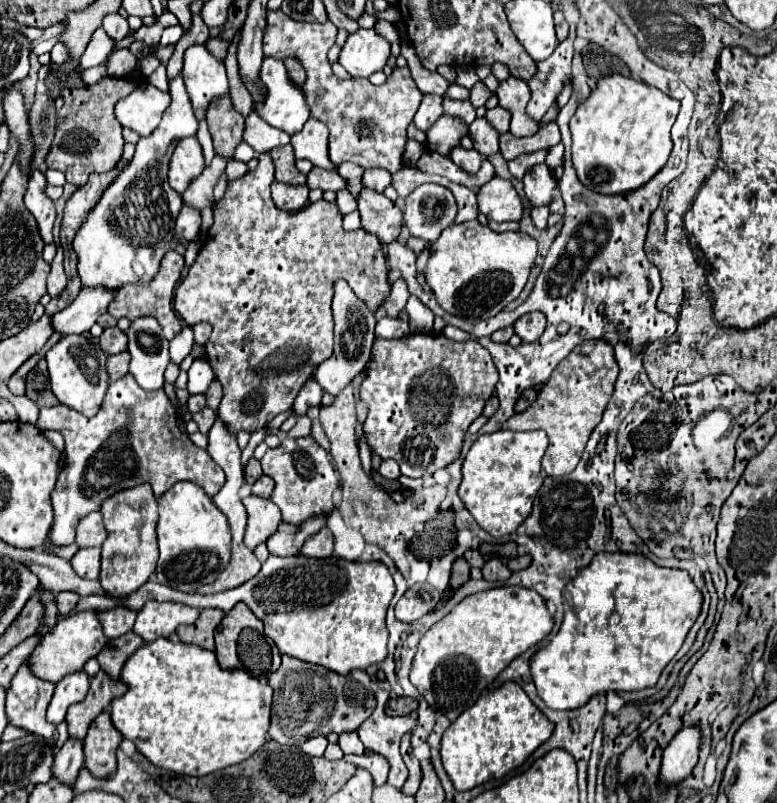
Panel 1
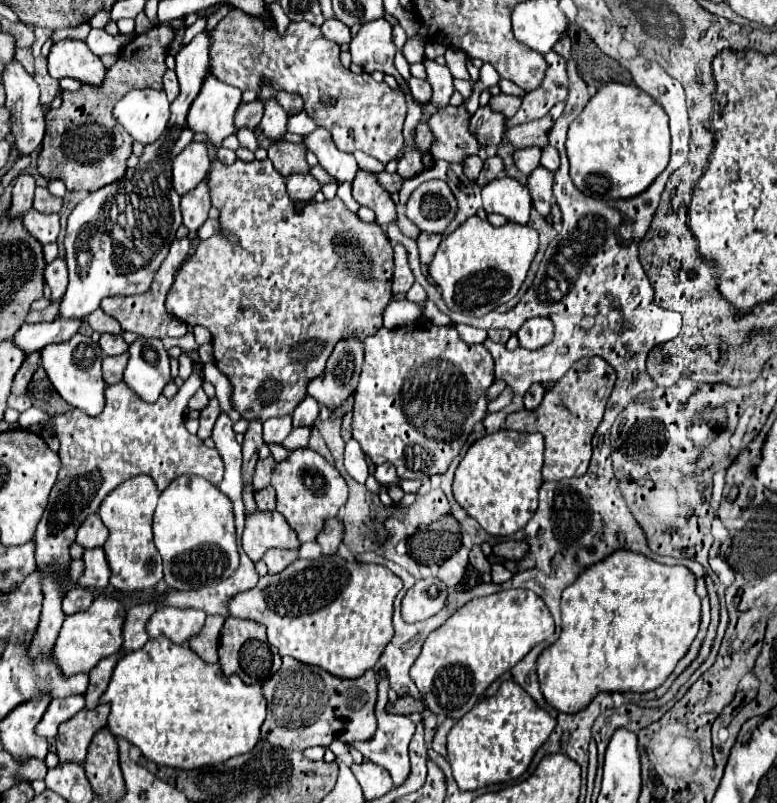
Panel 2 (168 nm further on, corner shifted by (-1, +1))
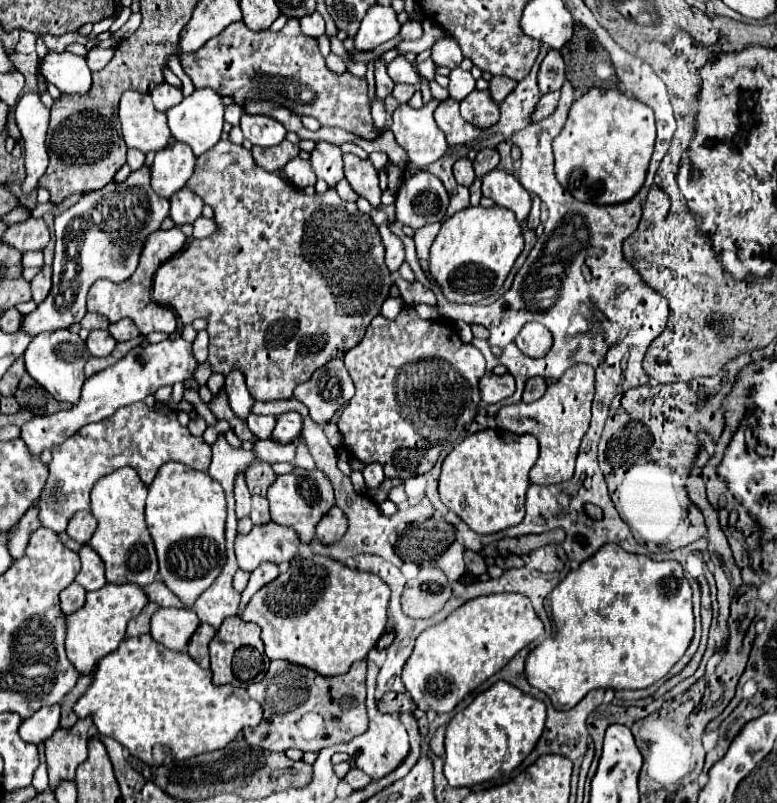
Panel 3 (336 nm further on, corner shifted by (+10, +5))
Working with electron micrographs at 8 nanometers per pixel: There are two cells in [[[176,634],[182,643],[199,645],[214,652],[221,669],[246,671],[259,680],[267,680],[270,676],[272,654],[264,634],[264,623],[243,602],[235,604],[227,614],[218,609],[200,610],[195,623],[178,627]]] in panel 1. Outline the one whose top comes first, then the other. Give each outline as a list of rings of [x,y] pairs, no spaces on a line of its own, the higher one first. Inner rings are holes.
[[[245,603],[235,604],[235,607],[227,612],[219,622],[219,626],[215,629],[214,642],[216,645],[214,655],[221,669],[246,671],[248,675],[259,680],[267,680],[270,676],[272,654],[264,634],[264,623],[253,614]]]
[[[218,609],[200,610],[199,618],[192,625],[183,625],[177,628],[176,634],[180,641],[186,644],[199,645],[203,649],[214,652],[216,645],[214,642],[215,629],[219,626],[226,613]]]

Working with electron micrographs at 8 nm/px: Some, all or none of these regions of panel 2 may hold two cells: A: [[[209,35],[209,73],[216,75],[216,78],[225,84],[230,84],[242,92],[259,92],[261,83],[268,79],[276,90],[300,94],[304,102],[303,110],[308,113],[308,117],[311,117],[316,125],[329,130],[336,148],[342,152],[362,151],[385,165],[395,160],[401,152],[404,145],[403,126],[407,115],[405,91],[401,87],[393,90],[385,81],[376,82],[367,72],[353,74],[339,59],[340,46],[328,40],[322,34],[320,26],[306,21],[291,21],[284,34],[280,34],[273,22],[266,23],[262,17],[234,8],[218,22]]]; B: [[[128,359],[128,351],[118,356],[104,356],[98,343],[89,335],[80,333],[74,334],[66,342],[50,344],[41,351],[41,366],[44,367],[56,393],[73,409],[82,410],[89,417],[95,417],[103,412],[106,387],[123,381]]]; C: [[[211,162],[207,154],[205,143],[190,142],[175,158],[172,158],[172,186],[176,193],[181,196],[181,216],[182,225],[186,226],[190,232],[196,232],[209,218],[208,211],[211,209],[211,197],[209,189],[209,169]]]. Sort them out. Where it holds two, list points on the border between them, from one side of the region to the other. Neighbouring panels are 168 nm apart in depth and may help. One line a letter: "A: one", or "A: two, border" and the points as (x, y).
A: one
B: two, border (104, 356), (101, 359), (101, 371), (103, 380), (107, 384)
C: two, border (207, 176), (194, 187), (181, 196)

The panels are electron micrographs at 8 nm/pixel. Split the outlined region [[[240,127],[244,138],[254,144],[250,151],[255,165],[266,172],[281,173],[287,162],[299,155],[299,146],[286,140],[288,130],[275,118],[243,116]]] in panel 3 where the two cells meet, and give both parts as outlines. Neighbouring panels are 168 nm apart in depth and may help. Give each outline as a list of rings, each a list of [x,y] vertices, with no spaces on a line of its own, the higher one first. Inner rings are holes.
[[[263,115],[243,116],[240,118],[241,131],[251,144],[270,148],[286,140],[288,130],[275,118]]]
[[[283,140],[277,146],[270,148],[254,145],[250,151],[257,167],[263,168],[266,172],[281,173],[287,162],[298,157],[300,149],[298,145],[291,144],[289,140]]]

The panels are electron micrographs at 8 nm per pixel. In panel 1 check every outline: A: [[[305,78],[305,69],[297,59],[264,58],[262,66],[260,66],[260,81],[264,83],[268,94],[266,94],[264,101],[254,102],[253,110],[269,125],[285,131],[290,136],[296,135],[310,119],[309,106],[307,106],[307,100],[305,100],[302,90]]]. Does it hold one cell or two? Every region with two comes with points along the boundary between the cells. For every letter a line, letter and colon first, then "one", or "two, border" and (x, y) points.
A: two, border (283, 60), (282, 63), (286, 68), (286, 74), (289, 79), (301, 88)

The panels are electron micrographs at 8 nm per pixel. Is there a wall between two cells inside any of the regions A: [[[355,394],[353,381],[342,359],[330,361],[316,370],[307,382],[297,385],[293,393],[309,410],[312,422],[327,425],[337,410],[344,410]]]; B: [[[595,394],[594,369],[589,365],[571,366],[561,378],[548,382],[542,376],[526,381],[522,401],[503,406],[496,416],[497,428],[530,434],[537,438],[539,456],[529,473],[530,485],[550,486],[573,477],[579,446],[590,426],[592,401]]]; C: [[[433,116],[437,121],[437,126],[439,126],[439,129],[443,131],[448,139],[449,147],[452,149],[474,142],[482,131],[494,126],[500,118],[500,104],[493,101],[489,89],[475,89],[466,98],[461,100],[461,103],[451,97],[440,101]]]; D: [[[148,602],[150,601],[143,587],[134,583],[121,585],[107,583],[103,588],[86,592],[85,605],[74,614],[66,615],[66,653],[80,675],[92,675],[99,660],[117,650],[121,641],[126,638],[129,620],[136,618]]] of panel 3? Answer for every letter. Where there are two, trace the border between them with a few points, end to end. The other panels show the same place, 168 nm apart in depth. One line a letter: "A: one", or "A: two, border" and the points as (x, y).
A: one
B: two, border (549, 382), (544, 393), (536, 400), (522, 401)
C: two, border (460, 103), (460, 115), (482, 130)
D: one

